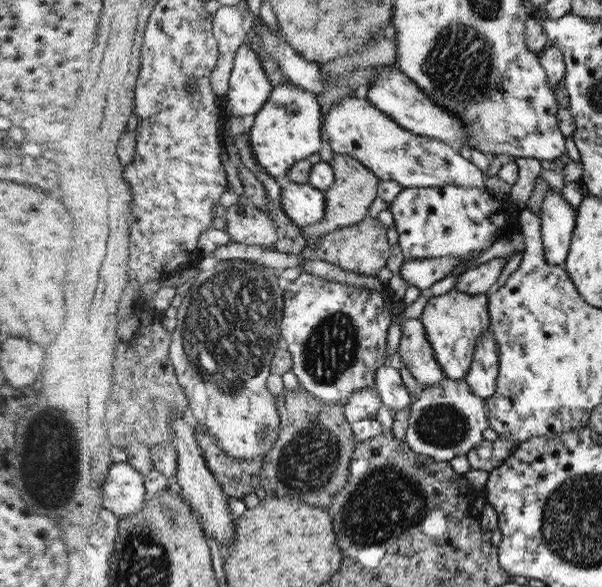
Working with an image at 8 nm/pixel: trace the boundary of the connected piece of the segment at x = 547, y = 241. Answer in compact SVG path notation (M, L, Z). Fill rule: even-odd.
M548 187L541 209L542 244L546 262L551 266L563 266L573 241L577 225L576 209L566 202L559 191Z

